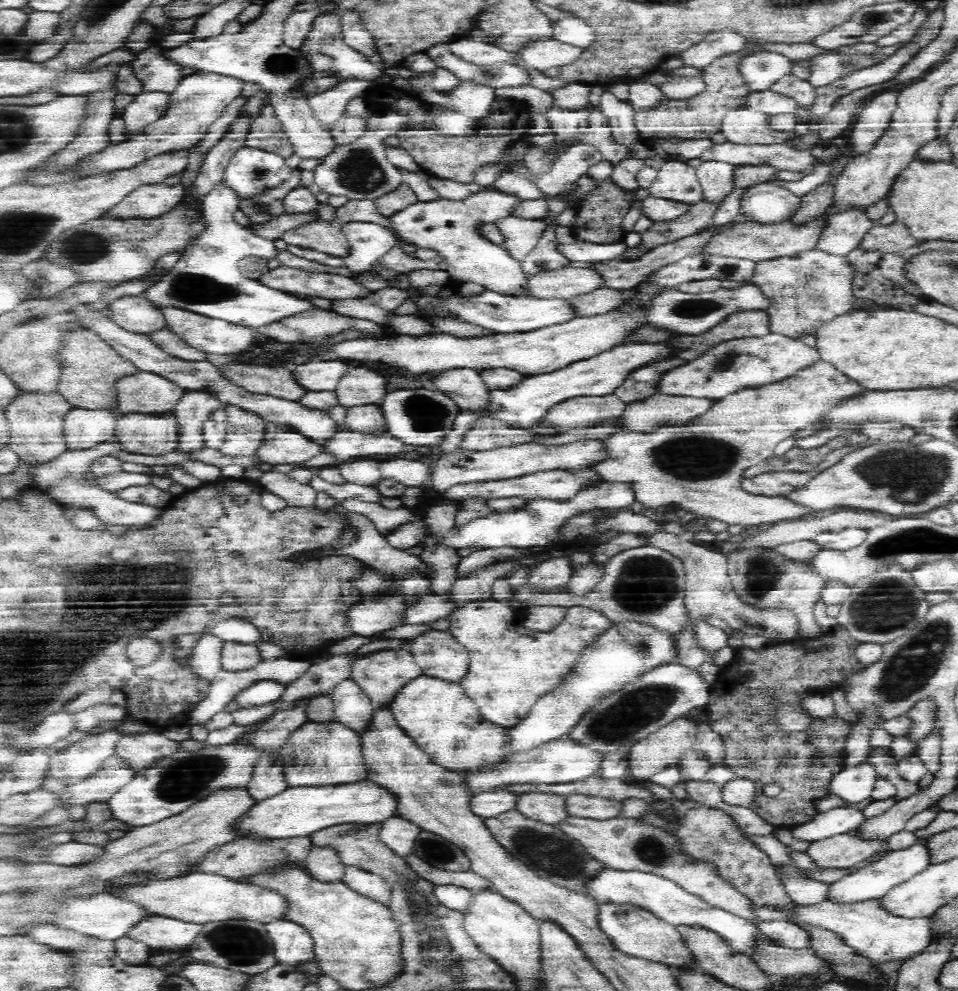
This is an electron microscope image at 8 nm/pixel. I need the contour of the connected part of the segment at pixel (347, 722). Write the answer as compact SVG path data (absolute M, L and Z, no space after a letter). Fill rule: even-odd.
M348 678L337 684L330 695L334 699L336 722L352 729L358 736L366 736L375 710L362 689Z

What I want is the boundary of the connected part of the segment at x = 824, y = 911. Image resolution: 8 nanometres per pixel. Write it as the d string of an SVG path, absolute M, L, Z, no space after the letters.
M824 899L812 906L797 908L799 921L805 920L810 924L817 924L829 928L839 934L848 946L855 948L860 954L871 958L876 963L892 960L906 960L919 952L928 944L930 919L903 919L888 914L878 905L877 900L867 900L856 904L834 904Z

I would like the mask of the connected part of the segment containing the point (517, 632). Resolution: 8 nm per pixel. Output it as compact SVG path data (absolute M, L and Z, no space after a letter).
M494 599L467 602L462 609L449 616L448 620L450 620L448 630L468 649L471 656L468 674L459 680L459 683L465 693L476 702L484 718L508 726L510 729L522 724L528 718L530 710L533 710L543 696L565 685L575 673L578 663L581 663L582 655L616 624L600 611L578 605L569 607L564 620L554 630L532 632L522 627L523 615L519 607L506 606L502 601Z

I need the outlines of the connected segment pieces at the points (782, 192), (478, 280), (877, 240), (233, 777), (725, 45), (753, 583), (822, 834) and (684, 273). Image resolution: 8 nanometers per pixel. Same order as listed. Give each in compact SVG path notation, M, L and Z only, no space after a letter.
M768 180L743 190L741 212L747 216L747 220L768 224L790 218L798 204L800 197Z
M482 191L464 202L438 199L434 202L416 202L402 212L390 217L391 224L401 236L400 240L416 247L437 250L448 264L452 282L469 281L484 286L487 291L513 298L530 298L530 278L523 272L520 261L515 260L504 247L492 244L478 235L476 226L480 222L494 222L496 218L508 216L516 204L516 197L498 191Z
M901 220L892 224L874 224L862 240L861 248L881 252L903 252L926 242L928 238L912 236L910 227Z
M240 740L225 746L205 745L202 750L183 750L156 759L150 767L134 771L131 781L107 800L114 818L126 820L133 827L152 824L168 816L185 812L195 803L204 802L220 791L244 790L252 780L258 764L268 751Z
M722 31L709 34L702 42L694 44L676 54L686 66L702 69L720 54L739 53L744 45L744 37L732 32Z
M766 546L740 547L728 553L727 559L734 590L744 602L758 608L769 605L793 608L800 617L801 632L805 638L816 638L824 632L824 629L815 621L813 608L821 601L822 591L828 586L830 580L818 572L810 561L795 558L792 560L778 553L776 548Z
M851 807L822 812L811 822L794 826L791 833L800 841L819 841L834 835L852 833L862 827L867 817Z
M702 251L660 268L649 278L668 287L676 287L692 280L748 282L748 280L752 281L756 264L757 261L749 259Z

